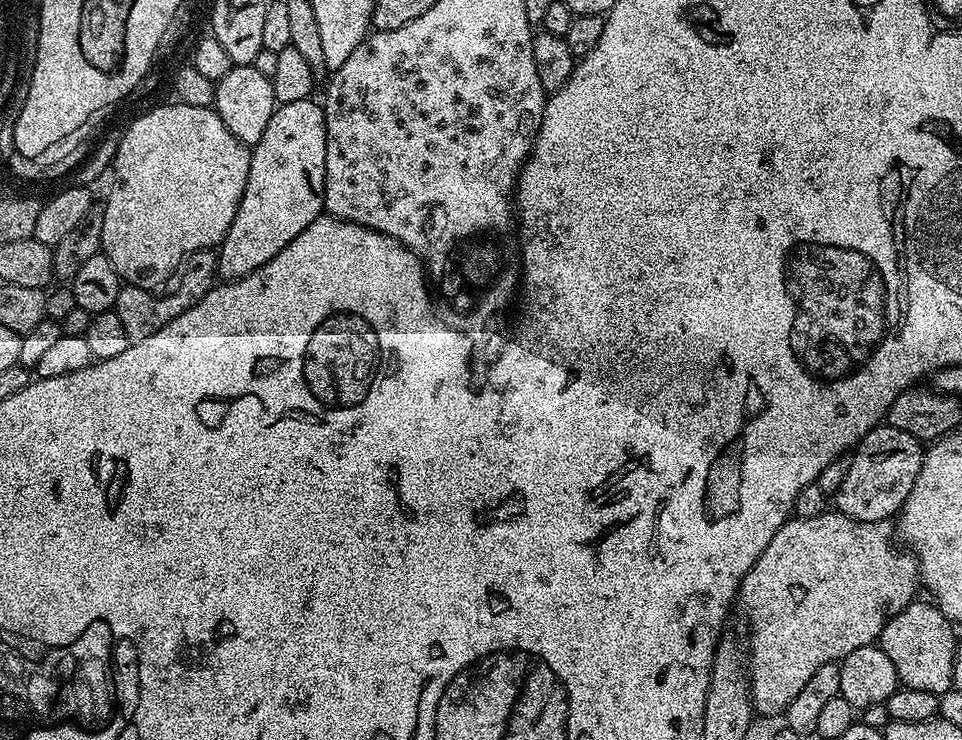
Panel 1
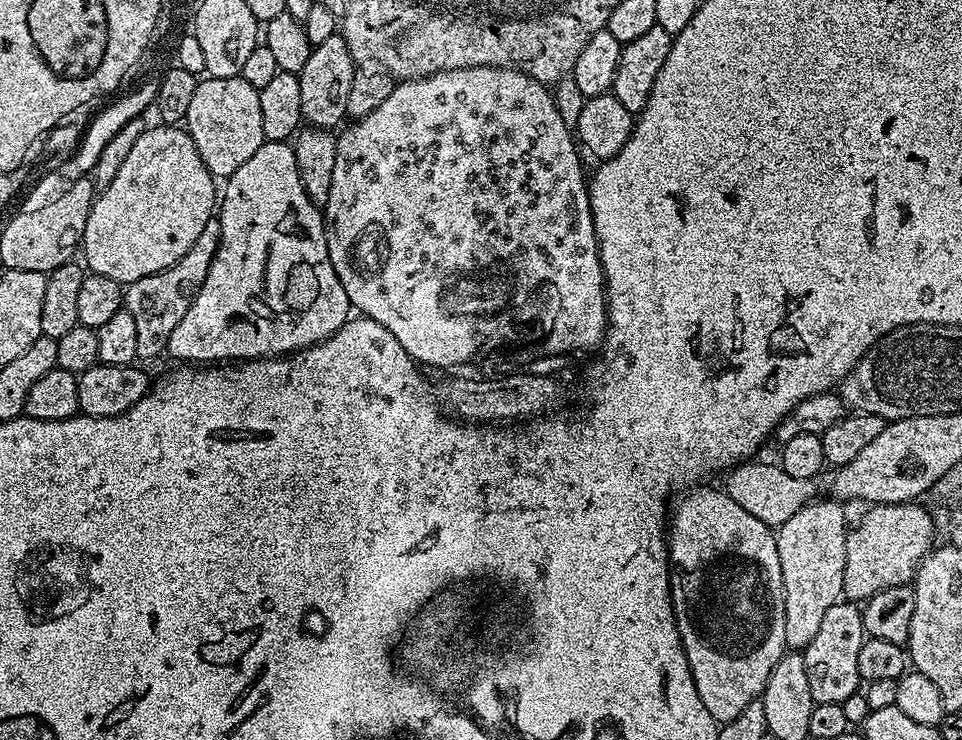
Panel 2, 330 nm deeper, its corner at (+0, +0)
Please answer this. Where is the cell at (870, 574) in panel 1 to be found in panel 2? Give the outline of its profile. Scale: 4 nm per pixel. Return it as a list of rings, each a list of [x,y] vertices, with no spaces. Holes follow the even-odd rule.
[[[923,503],[880,504],[867,511],[847,533],[843,595],[852,602],[869,600],[890,586],[912,584],[920,561],[928,557],[934,547],[932,539],[938,536],[933,513]]]

